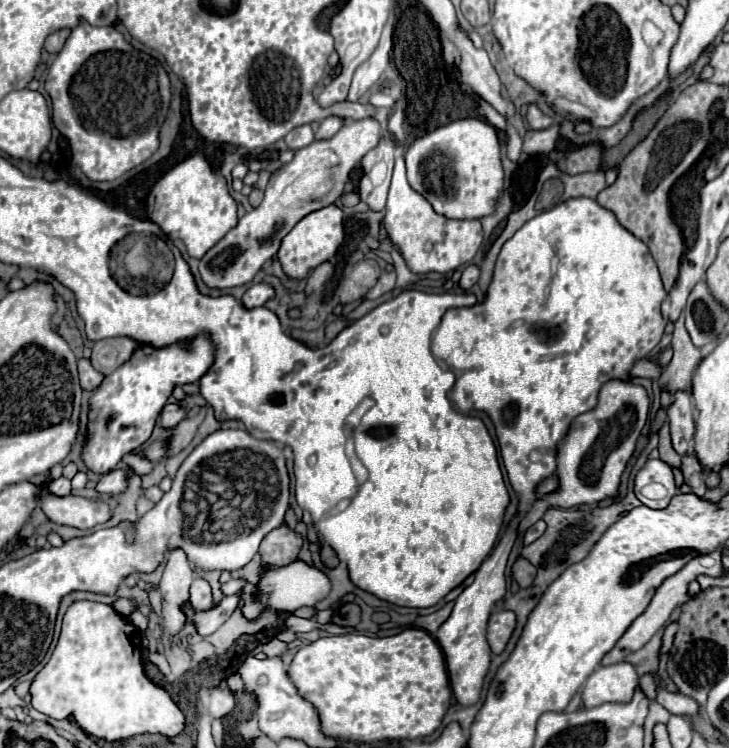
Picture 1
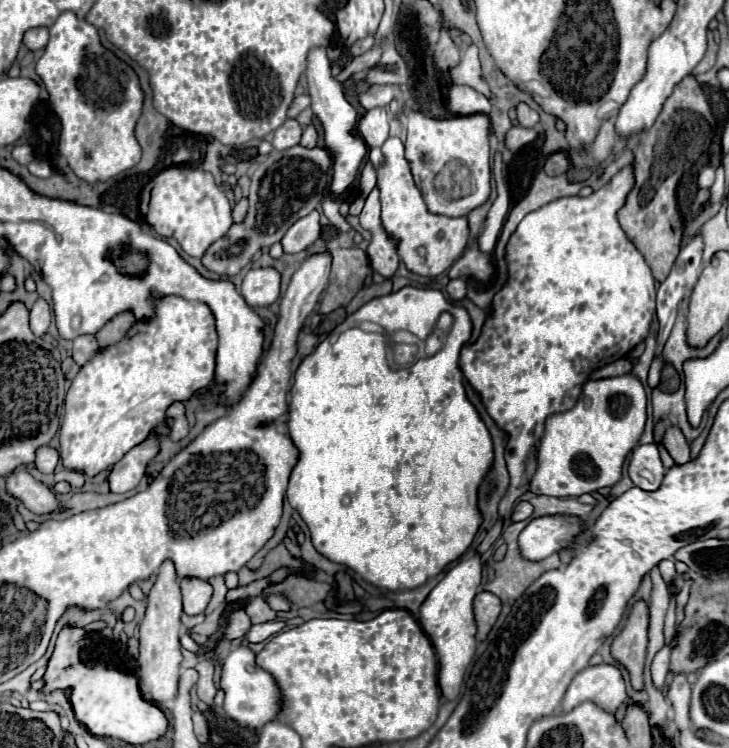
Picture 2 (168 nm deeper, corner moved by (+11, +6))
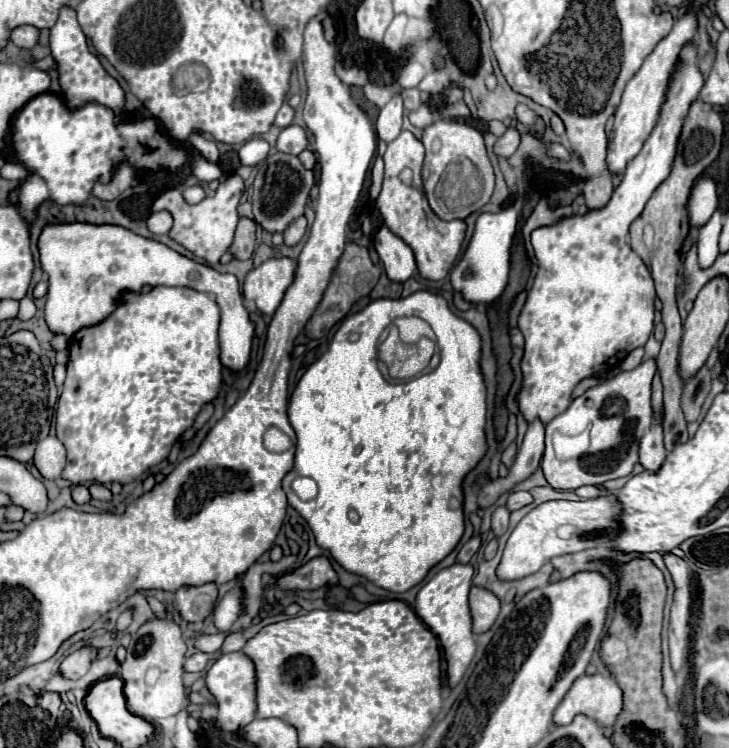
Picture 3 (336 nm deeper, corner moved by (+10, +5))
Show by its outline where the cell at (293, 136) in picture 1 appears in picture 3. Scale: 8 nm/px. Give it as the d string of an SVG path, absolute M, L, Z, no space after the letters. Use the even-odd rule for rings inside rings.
M289 125L281 131L279 139L277 139L277 149L283 153L291 153L291 155L299 155L301 151L305 151L309 147L307 135L299 125Z

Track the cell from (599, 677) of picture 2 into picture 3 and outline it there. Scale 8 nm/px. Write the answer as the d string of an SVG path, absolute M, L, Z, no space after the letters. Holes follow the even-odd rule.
M581 675L553 713L555 725L569 725L573 717L585 715L599 727L611 727L621 713L623 695L611 675Z

